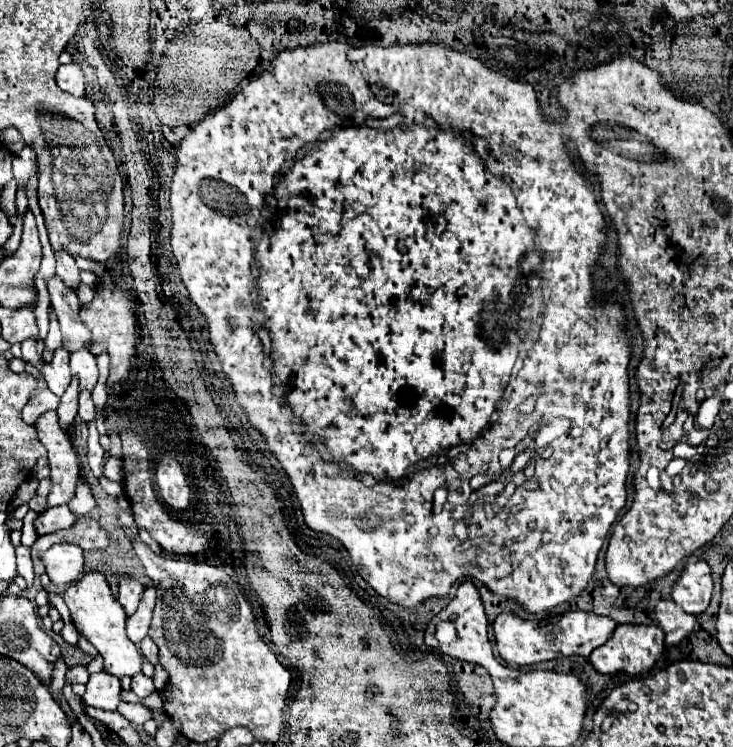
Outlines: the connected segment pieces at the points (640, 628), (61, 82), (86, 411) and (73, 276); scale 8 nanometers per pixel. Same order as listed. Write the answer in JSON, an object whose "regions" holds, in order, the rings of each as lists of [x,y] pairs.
{"regions":[[[[617,625],[611,639],[593,651],[589,655],[589,661],[593,669],[603,675],[611,675],[617,671],[625,671],[629,675],[643,675],[655,665],[661,653],[663,653],[663,631],[657,625]]],[[[69,63],[69,65],[61,65],[57,69],[57,85],[59,89],[75,95],[75,97],[83,97],[85,93],[85,77],[83,71],[77,63]]],[[[81,391],[81,395],[79,395],[79,417],[85,423],[91,423],[95,419],[95,405],[93,405],[89,391]]],[[[55,251],[55,261],[57,261],[57,275],[71,289],[75,289],[81,283],[81,279],[79,279],[79,269],[77,269],[73,257],[67,251]]]]}

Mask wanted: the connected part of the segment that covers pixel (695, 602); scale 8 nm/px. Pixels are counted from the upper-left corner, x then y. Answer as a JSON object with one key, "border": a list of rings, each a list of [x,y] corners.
{"border":[[[705,561],[687,563],[671,589],[671,599],[687,613],[699,615],[707,609],[713,593],[713,579]]]}

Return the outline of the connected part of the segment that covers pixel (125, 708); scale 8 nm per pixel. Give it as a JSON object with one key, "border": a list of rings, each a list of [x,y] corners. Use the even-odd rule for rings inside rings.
{"border":[[[119,703],[119,707],[117,707],[117,711],[125,717],[125,719],[129,719],[135,727],[141,727],[145,721],[149,721],[151,717],[153,717],[153,713],[151,713],[151,709],[149,707],[143,707],[141,703]]]}

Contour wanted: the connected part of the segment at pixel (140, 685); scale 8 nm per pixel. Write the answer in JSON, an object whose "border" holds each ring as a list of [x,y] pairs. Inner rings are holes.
{"border":[[[139,673],[139,675],[135,675],[133,677],[133,681],[131,681],[131,691],[137,695],[137,697],[147,697],[149,693],[153,693],[155,689],[153,689],[153,679],[151,677],[145,677],[143,673]]]}

